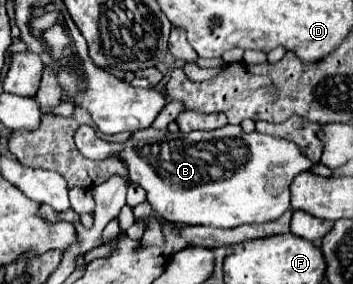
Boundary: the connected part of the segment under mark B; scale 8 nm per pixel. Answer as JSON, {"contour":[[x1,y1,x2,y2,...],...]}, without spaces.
{"contour":[[81,125,75,131,75,145,91,161,103,161,107,157,121,159,133,183,145,189,147,201,161,219,177,225,207,225,207,227,237,227,245,223,269,223,281,217,289,209,289,185,291,181,313,167,313,161,305,157,299,147,287,139,261,135,257,131,245,133,241,125,227,125,215,131,191,131,169,133,153,127,135,131,125,143,107,143,99,139,89,125]]}

